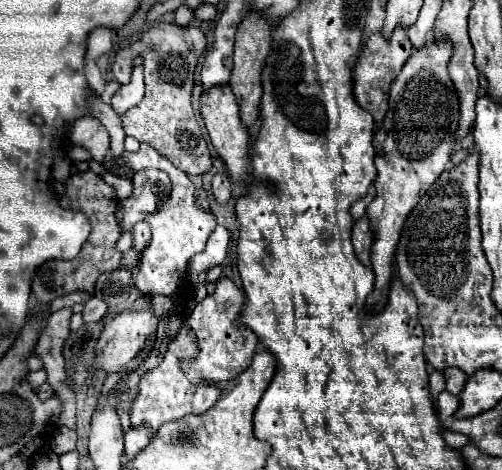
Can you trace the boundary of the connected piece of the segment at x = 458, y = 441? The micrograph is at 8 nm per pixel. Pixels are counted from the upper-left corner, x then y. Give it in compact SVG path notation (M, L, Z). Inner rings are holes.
M444 431L442 436L446 444L453 449L460 450L464 445L469 444L468 438L460 433Z

